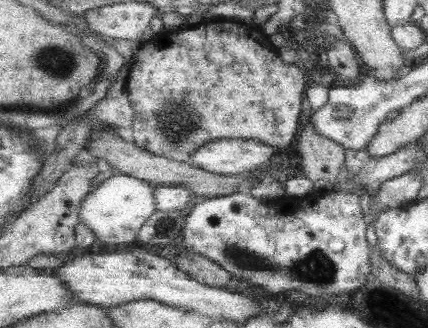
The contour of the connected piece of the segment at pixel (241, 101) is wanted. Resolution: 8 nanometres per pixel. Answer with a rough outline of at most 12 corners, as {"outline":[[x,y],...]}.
{"outline":[[200,20],[142,43],[138,147],[281,151],[307,72],[257,25]]}

